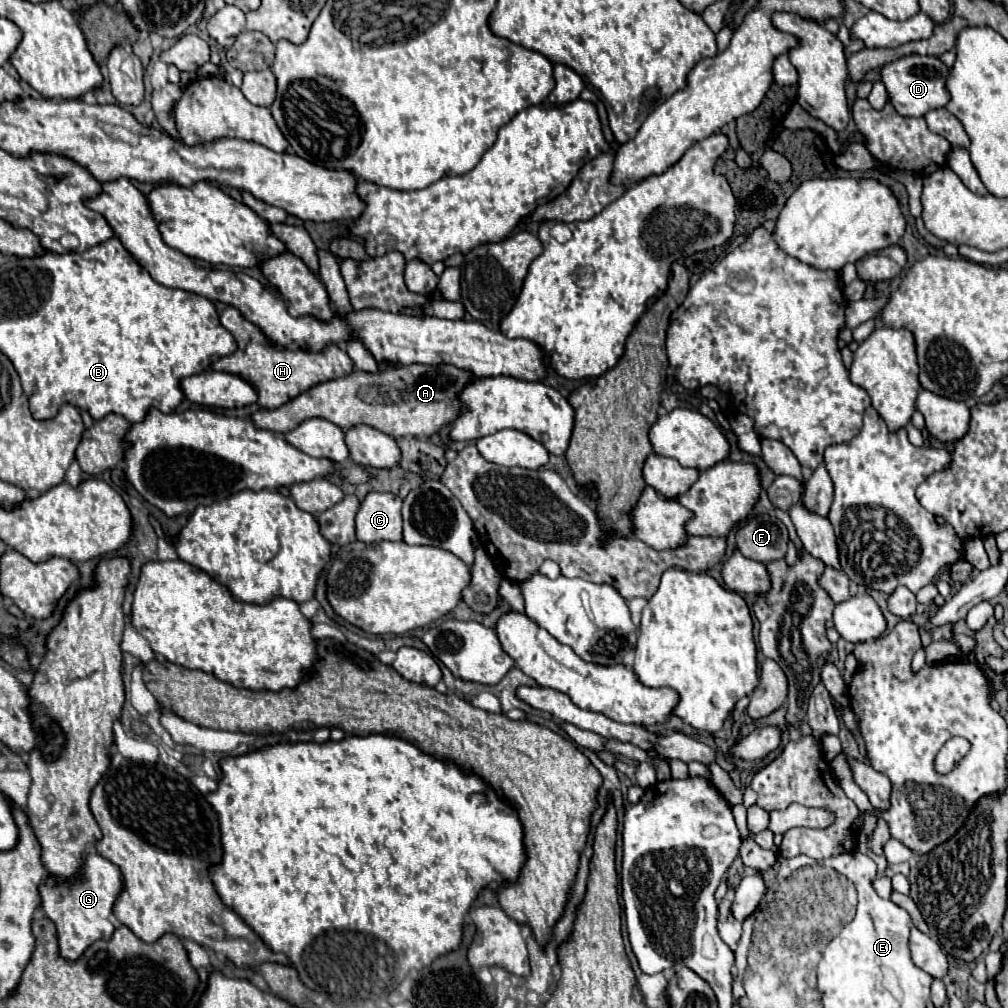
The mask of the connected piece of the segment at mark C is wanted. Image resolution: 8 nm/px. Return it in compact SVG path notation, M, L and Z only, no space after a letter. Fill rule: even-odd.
M370 491L356 513L356 537L364 543L402 539L402 499L392 493Z

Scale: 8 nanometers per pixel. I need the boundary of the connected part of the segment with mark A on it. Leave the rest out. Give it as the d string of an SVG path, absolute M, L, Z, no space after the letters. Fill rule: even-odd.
M410 365L396 369L382 369L378 375L354 371L346 377L314 385L310 391L298 395L278 409L258 409L252 415L256 429L268 429L280 435L296 429L302 421L322 417L338 427L352 429L356 425L370 425L394 439L412 435L416 439L432 437L442 425L458 415L458 393L472 379L470 371L450 365Z

